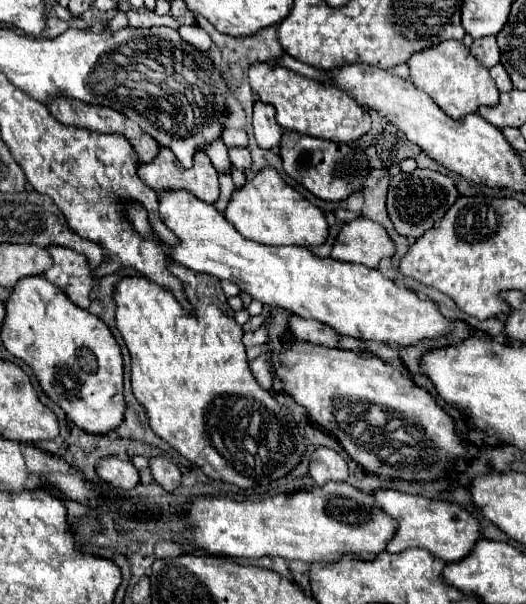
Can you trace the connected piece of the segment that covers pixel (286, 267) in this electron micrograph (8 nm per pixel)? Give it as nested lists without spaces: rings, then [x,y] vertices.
[[[188,191],[160,193],[160,213],[164,225],[180,239],[176,247],[168,247],[172,261],[192,271],[232,281],[254,299],[272,307],[278,305],[306,319],[322,321],[340,335],[412,347],[454,329],[436,303],[418,299],[410,289],[386,279],[378,269],[332,261],[332,257],[322,259],[304,247],[266,247],[244,239],[214,205],[198,201]]]

